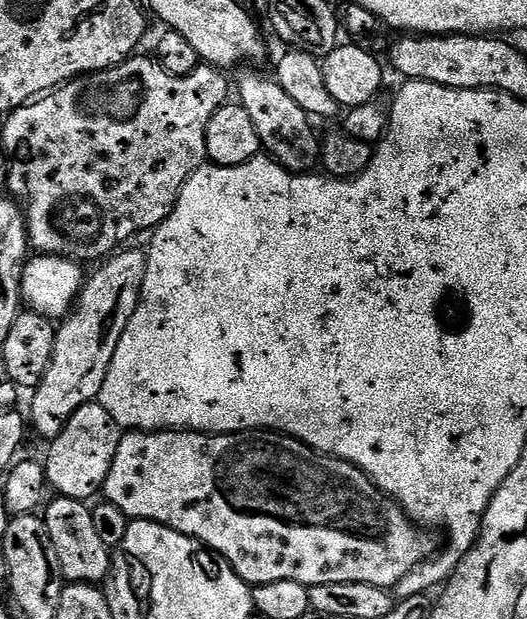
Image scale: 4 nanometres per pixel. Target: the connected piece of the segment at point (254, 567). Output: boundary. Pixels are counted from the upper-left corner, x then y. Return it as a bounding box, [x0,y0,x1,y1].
[103,431,435,589]

